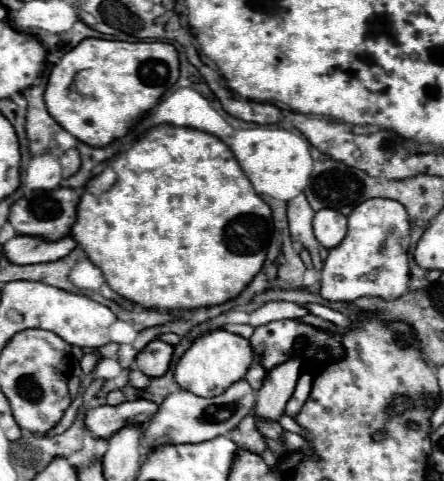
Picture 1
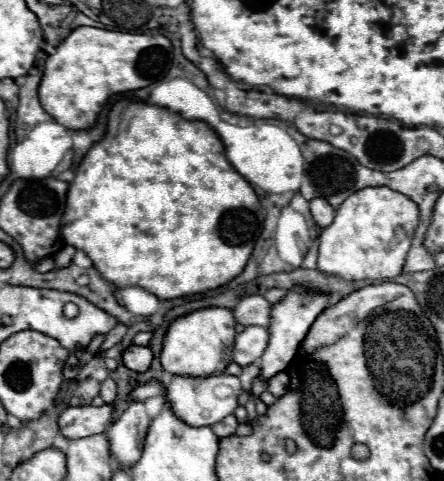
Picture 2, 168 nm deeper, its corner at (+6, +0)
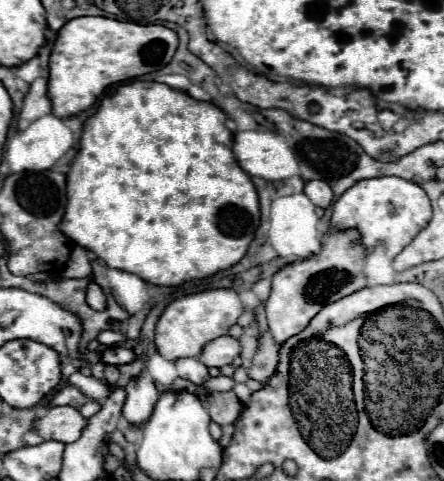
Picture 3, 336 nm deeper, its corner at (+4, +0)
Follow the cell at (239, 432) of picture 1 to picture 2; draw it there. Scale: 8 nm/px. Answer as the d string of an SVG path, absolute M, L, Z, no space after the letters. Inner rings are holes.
M226 416L224 420L216 422L216 424L212 426L212 430L214 430L214 434L216 434L218 438L226 438L226 436L232 436L232 434L234 434L236 426L238 426L238 420L236 420L234 416Z

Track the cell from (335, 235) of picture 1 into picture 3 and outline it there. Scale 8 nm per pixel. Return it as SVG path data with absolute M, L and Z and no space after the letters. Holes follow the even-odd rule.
M312 180L304 186L304 194L312 200L314 206L318 208L328 208L332 204L332 190L324 180Z

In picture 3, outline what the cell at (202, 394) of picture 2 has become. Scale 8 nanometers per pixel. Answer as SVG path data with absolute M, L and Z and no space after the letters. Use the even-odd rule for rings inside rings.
M178 358L176 360L176 370L178 370L180 378L186 378L200 388L196 396L202 400L202 404L208 404L210 402L210 392L206 390L206 382L210 380L208 368L196 358Z

